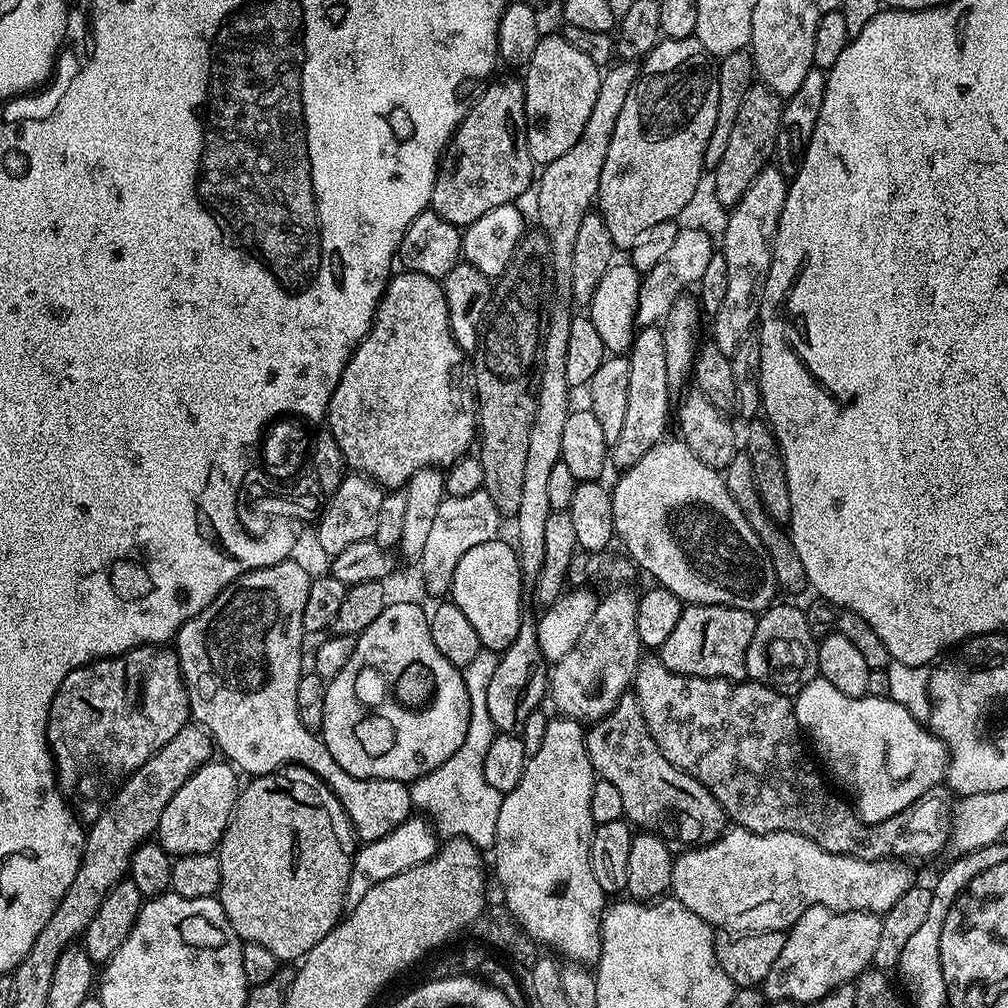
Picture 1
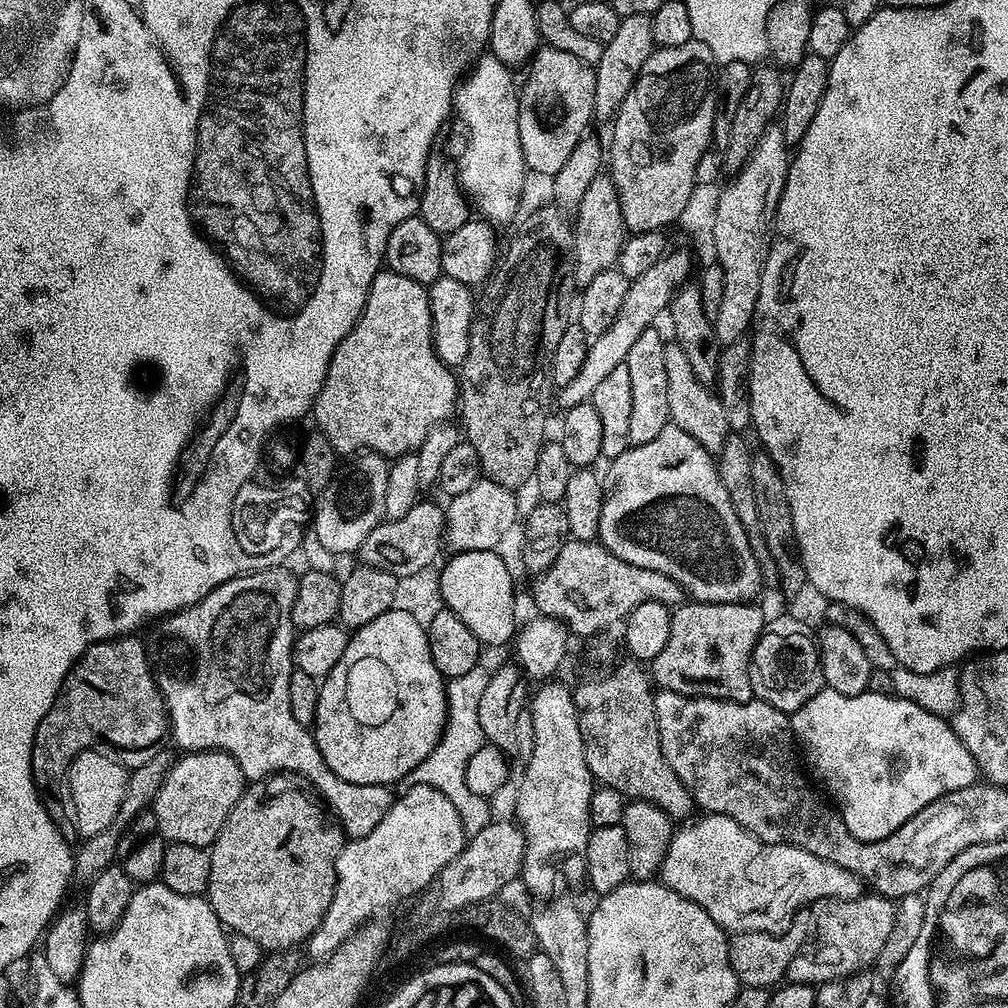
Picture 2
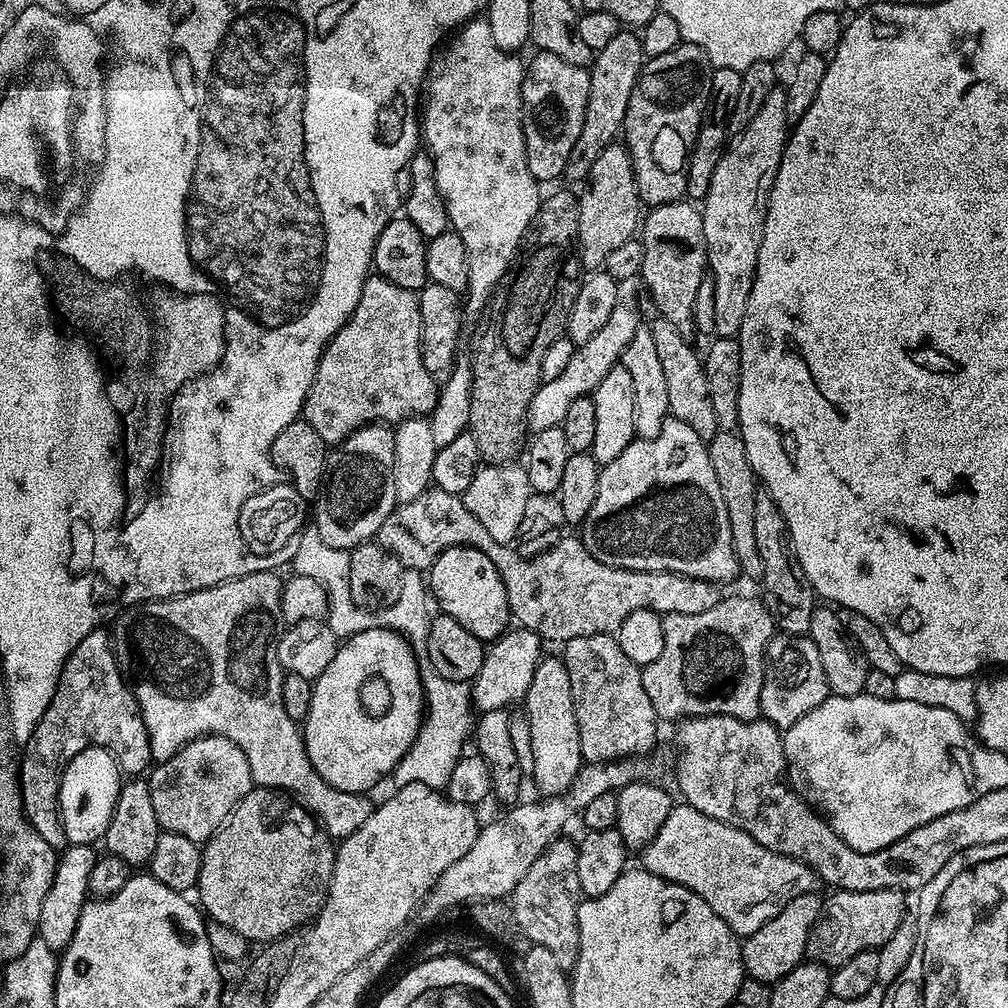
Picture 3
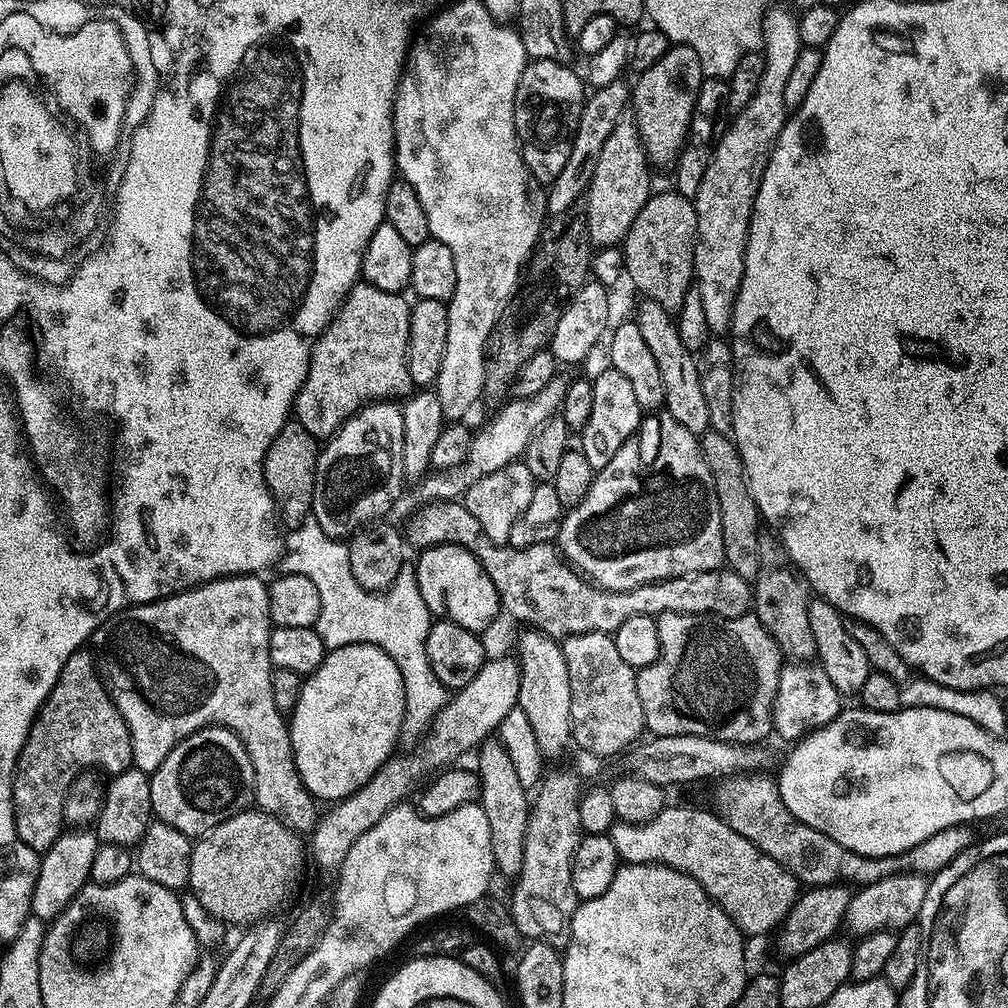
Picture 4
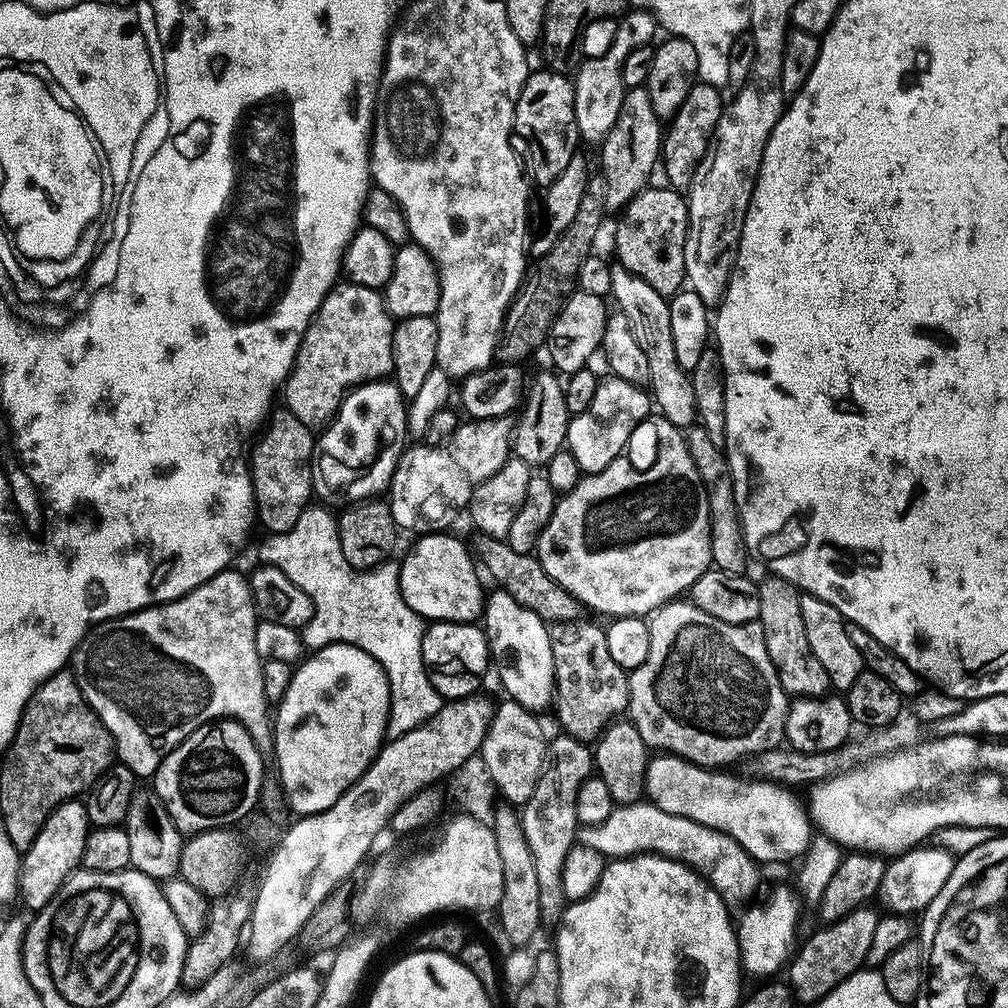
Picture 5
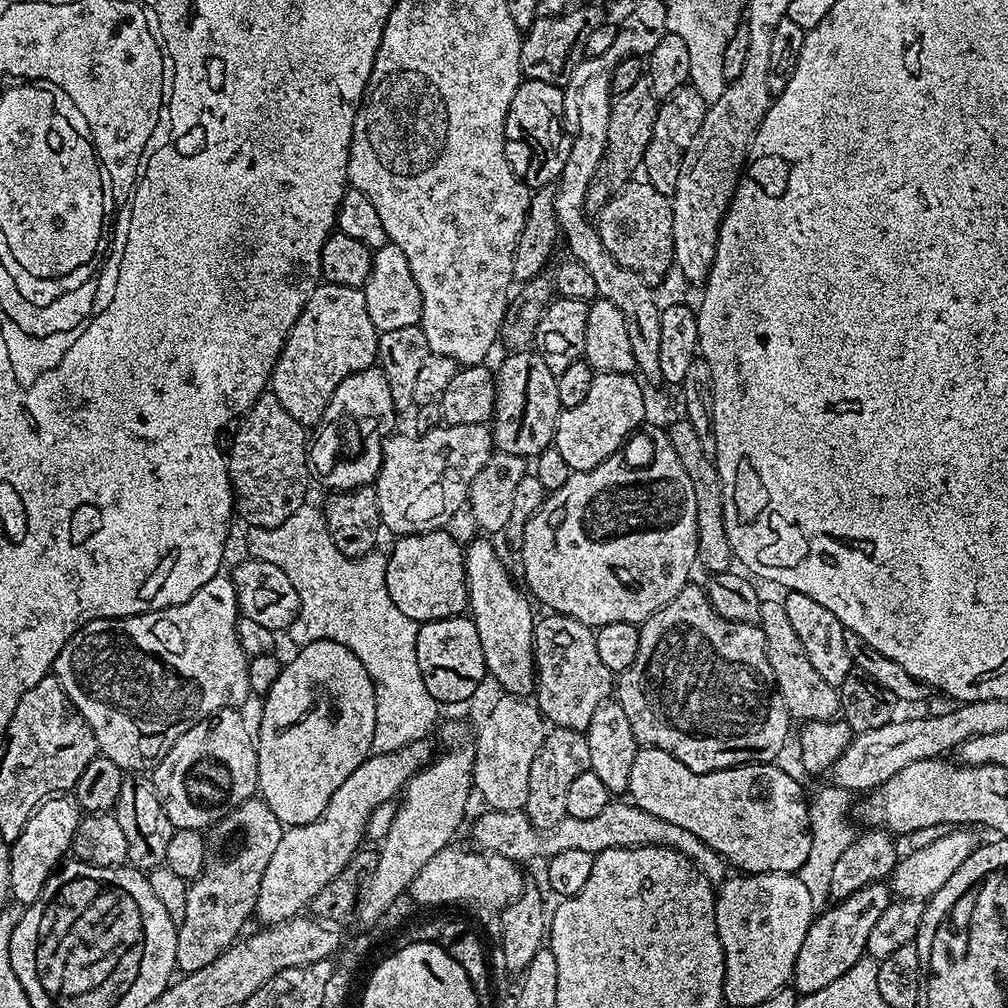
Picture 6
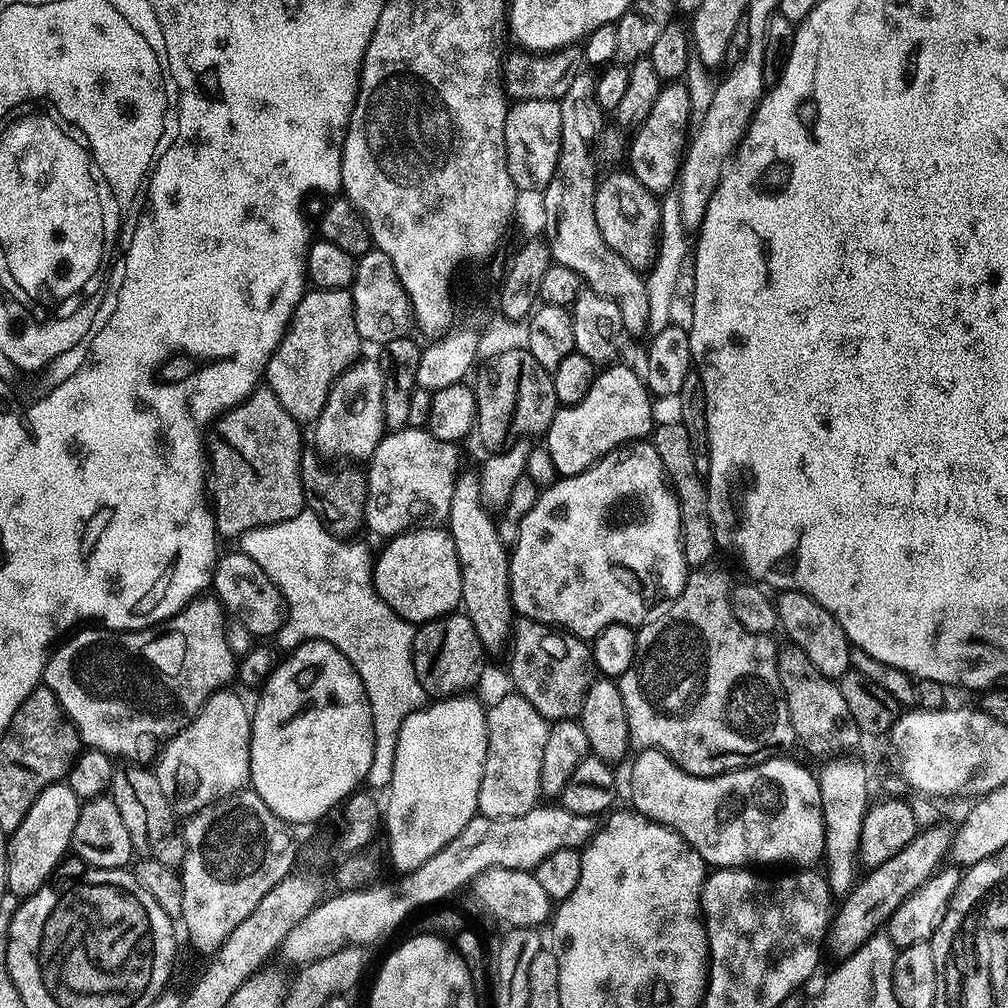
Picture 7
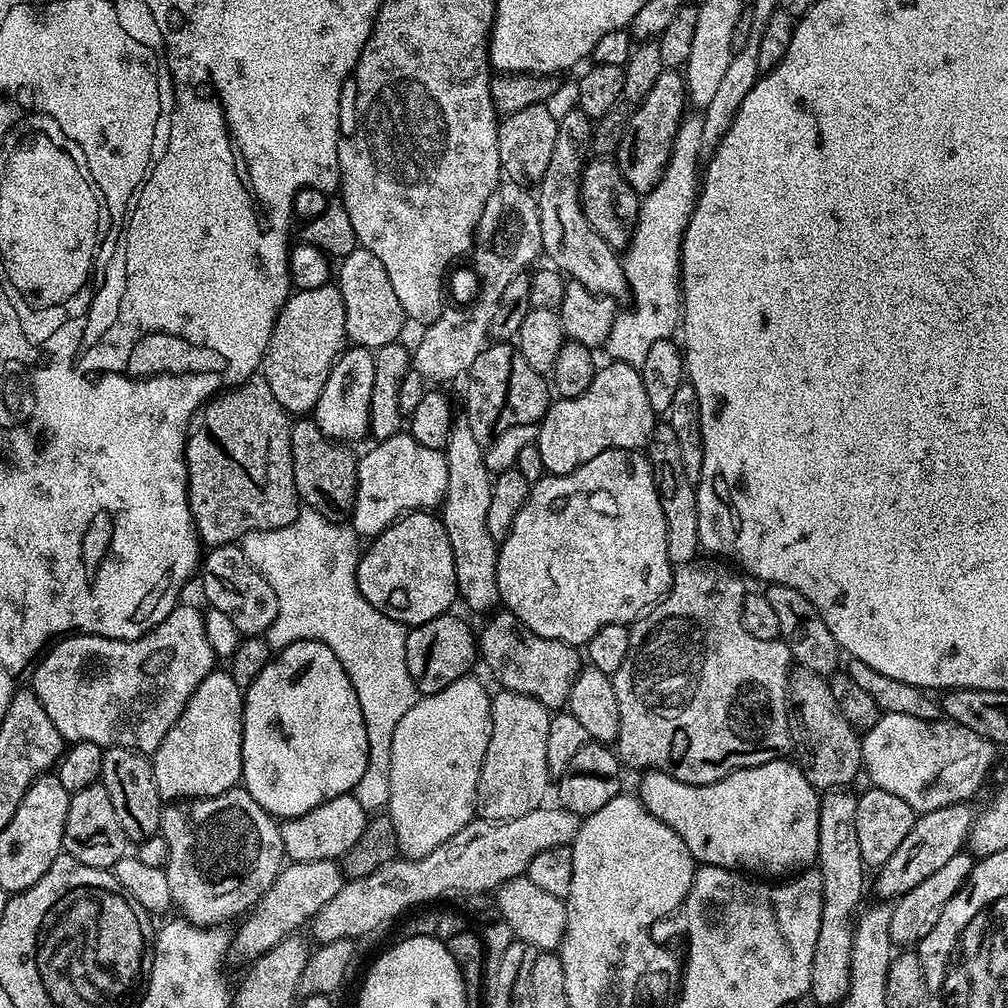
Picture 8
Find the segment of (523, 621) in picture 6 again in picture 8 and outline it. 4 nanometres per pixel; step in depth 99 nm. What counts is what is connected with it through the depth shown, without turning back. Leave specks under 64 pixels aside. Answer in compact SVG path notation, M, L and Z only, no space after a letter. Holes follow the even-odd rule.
M453 419L448 435L448 445L443 448L448 467L448 485L442 505L444 529L450 538L450 550L454 554L454 574L459 599L476 612L487 613L500 604L496 557L498 545L486 530L486 510L490 510L493 473L488 471L484 461L485 449L474 438L467 420Z

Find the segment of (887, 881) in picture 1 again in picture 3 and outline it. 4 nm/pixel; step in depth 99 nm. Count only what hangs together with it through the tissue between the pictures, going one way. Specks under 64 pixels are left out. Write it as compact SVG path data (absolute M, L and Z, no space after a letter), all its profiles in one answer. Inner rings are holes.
M683 802L673 807L662 830L642 849L642 856L643 871L694 890L740 938L773 920L786 902L818 888L818 877L810 866L766 850L750 834L703 816Z

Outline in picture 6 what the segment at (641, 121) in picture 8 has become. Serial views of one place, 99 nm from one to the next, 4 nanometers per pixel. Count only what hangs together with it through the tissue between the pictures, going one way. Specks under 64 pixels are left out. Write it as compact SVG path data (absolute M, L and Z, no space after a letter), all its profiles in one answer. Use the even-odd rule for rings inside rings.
M685 86L674 90L657 107L654 118L654 134L650 134L650 146L646 146L642 172L645 172L646 182L658 190L658 194L671 197L678 186L678 178L682 174L682 166L690 146L695 142L697 134L702 130L702 122L708 113L708 103L698 94L698 90Z

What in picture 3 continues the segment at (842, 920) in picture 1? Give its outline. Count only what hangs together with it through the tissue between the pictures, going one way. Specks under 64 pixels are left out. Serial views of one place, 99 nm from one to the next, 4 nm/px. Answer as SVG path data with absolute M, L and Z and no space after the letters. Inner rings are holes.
M898 888L865 892L836 890L831 895L832 897L824 900L824 910L810 930L806 953L809 961L825 964L829 970L841 968L846 962L850 962L850 958L854 958L854 954L862 950L879 950L886 938L890 938L890 934L894 934L894 930L898 930L898 926L906 918L906 896Z

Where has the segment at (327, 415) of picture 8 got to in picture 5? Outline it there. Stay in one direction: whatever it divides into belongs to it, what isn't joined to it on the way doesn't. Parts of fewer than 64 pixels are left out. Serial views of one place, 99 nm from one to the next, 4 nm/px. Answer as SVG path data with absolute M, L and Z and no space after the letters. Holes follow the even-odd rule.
M388 378L372 380L369 384L351 389L330 423L316 436L316 449L312 452L312 491L315 499L321 505L340 510L387 493L408 439L406 397L400 393L395 382Z

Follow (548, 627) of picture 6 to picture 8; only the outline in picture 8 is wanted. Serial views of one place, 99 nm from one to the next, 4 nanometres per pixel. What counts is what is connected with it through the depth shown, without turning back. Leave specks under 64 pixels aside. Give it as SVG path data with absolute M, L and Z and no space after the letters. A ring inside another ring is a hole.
M507 610L493 611L488 618L478 628L478 656L482 664L484 660L485 666L492 671L493 678L500 683L499 687L526 694L542 702L549 710L563 709L582 667L581 653L579 656L576 653L579 651L566 642L535 636L530 629L518 623L515 614Z

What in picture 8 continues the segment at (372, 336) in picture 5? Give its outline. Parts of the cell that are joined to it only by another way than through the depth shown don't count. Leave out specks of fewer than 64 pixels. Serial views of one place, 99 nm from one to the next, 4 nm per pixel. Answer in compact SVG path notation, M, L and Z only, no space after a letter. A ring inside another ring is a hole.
M329 282L314 290L296 290L289 295L274 322L262 361L262 375L274 398L278 398L289 414L308 414L315 409L322 386L340 353L345 351L347 340L346 306L335 283Z

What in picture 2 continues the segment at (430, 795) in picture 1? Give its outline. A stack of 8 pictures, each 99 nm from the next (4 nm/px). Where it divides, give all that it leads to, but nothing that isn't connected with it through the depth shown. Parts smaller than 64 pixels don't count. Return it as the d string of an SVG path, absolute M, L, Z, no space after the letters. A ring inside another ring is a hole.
M477 666L470 670L470 674L462 674L458 678L448 680L448 721L444 727L442 738L438 746L434 746L432 753L421 762L410 774L406 774L402 781L404 788L412 788L416 784L434 786L434 790L442 790L450 802L454 802L454 810L462 818L465 833L473 834L482 830L490 821L488 815L489 801L485 797L474 794L470 786L466 786L466 766L470 766L470 758L478 754L478 750L485 744L482 725L478 722L478 705L482 694L486 690L489 669Z

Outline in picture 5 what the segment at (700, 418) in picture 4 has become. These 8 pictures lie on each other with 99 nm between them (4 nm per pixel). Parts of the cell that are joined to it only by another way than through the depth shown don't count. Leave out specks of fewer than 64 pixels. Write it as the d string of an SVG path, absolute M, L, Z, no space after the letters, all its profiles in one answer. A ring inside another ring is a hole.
M619 262L612 264L610 274L612 283L611 299L616 300L615 307L630 322L630 330L638 341L642 354L646 354L646 362L650 362L650 378L647 387L654 401L655 407L660 408L659 415L670 421L673 426L687 430L697 423L696 403L694 402L694 386L692 377L678 364L674 354L673 335L670 334L670 306L669 301L654 286L642 282L630 270L626 270Z

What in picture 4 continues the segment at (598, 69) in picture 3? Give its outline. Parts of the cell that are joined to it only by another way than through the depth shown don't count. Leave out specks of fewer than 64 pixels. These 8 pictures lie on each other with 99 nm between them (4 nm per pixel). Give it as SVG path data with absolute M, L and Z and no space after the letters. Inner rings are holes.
M613 82L602 84L595 89L596 93L589 95L583 101L578 113L576 130L571 133L570 154L566 158L566 166L558 173L558 178L554 178L552 184L547 185L548 208L554 215L560 216L567 208L572 208L587 193L590 182L594 178L594 166L598 166L598 158L602 155L602 146L606 138L610 138L610 130L618 126L618 122L625 115L630 104L629 85ZM592 96L592 97L591 97ZM625 108L625 112L624 112ZM580 196L580 197L579 197Z

